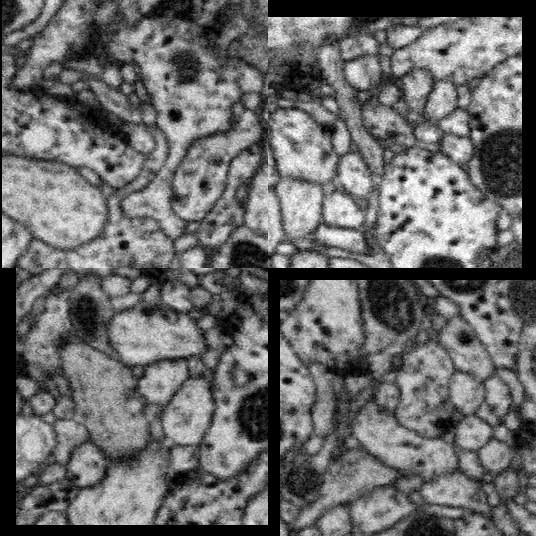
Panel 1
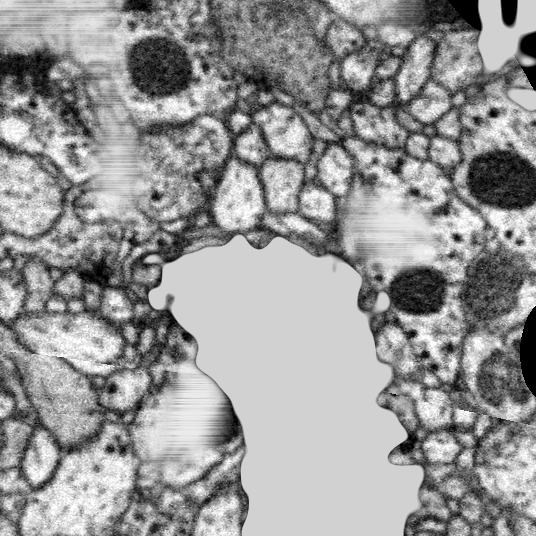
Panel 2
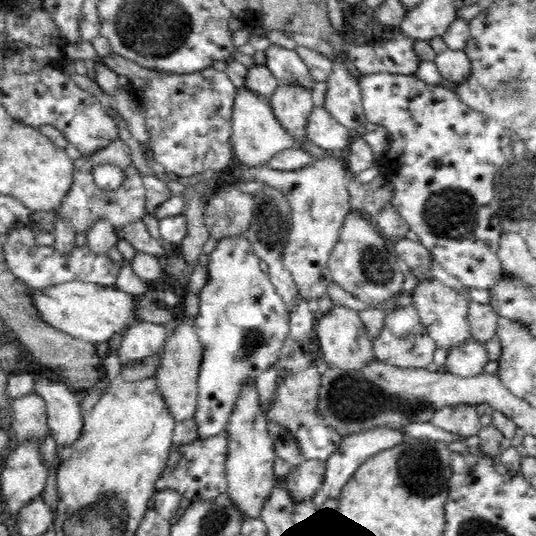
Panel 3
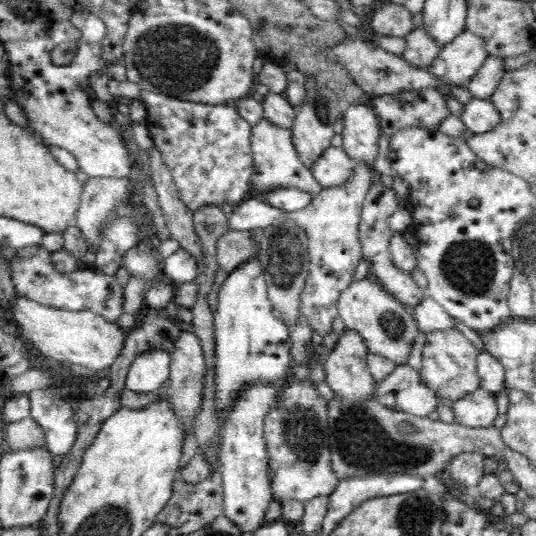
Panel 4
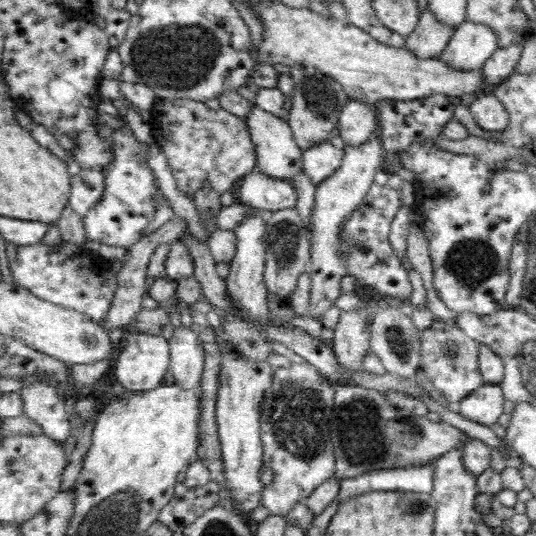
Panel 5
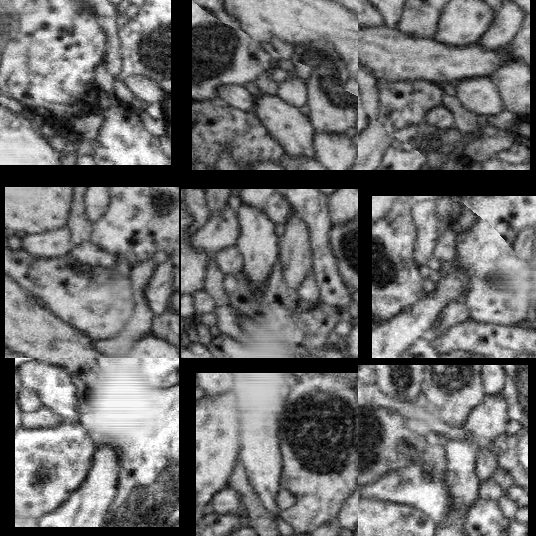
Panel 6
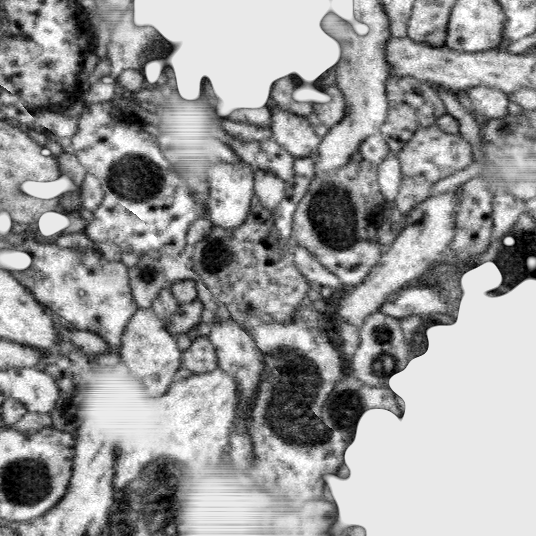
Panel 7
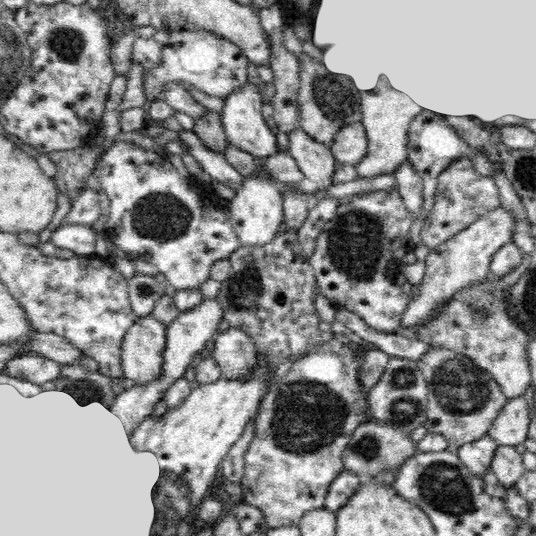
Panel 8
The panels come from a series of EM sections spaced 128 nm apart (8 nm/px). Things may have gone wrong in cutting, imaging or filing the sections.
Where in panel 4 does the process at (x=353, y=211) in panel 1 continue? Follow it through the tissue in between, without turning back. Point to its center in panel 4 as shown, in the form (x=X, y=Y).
(x=335, y=169)

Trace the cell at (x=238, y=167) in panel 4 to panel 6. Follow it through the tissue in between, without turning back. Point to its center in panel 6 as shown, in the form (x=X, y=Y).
(x=212, y=131)

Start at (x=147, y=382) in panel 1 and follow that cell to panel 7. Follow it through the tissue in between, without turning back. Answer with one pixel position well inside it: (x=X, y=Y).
(x=150, y=351)

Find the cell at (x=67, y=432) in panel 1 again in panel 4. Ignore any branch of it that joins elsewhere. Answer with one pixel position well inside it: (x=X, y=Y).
(x=29, y=434)

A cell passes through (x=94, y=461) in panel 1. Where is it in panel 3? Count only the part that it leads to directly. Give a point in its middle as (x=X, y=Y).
(x=64, y=409)

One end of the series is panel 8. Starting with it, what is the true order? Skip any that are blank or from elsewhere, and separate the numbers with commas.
8, 7, 6, 5, 4, 3, 2, 1

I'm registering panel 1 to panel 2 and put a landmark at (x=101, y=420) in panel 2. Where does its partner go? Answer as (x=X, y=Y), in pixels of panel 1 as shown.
(x=141, y=407)

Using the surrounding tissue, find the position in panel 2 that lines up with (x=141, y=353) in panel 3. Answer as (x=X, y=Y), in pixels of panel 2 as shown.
(x=125, y=390)

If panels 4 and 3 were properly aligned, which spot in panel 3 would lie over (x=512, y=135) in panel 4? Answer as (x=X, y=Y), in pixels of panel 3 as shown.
(x=491, y=79)

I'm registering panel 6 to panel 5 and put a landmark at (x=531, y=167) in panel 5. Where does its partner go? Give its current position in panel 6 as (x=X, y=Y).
(x=514, y=150)

